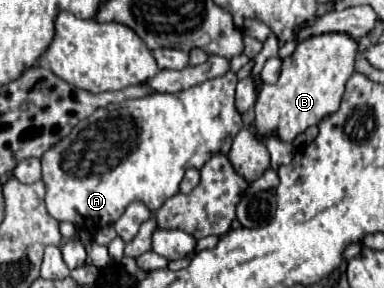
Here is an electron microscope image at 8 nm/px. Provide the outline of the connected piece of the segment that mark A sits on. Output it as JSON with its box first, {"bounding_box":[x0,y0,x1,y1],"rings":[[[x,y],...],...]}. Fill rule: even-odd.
{"bounding_box":[41,71,243,231],"rings":[[[233,71],[223,77],[209,79],[181,93],[149,93],[139,99],[127,99],[119,105],[97,109],[91,117],[79,121],[73,131],[57,145],[47,149],[41,157],[41,179],[47,187],[47,211],[57,221],[69,221],[77,229],[95,231],[99,225],[113,225],[129,203],[143,203],[153,215],[157,209],[179,191],[179,183],[187,169],[199,169],[211,155],[227,153],[243,117],[235,109],[235,83]]]}

